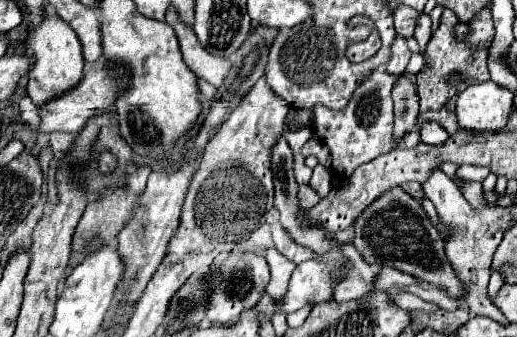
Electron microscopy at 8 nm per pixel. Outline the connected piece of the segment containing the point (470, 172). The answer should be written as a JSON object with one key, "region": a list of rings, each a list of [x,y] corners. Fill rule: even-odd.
{"region":[[[461,165],[457,169],[457,179],[461,183],[473,183],[473,181],[483,181],[489,173],[485,171],[485,167],[473,167],[473,165]]]}

